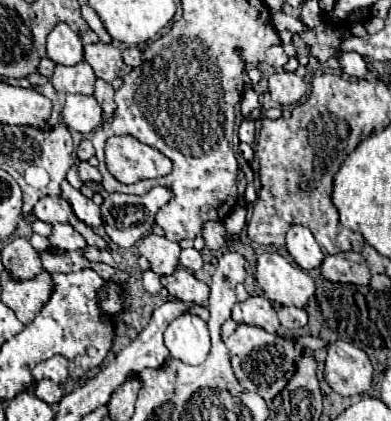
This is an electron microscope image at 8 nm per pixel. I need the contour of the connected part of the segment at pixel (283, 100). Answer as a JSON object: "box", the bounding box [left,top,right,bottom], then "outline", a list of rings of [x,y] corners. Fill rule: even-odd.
{"box":[269,73,307,107],"outline":[[[273,73],[269,77],[269,93],[273,101],[283,107],[289,107],[295,105],[307,93],[307,83],[295,73]]]}

